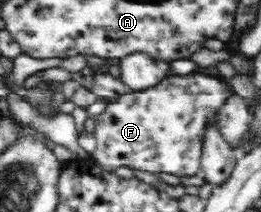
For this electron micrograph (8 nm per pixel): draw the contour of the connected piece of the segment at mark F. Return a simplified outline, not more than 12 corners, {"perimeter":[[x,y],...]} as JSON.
{"perimeter":[[169,74],[96,116],[105,171],[197,174],[204,128],[231,91]]}

